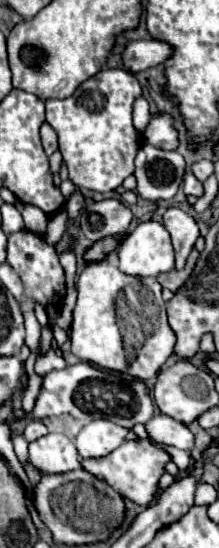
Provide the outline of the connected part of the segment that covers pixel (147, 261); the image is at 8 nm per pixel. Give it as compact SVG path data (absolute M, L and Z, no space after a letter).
M156 220L140 222L126 236L126 240L122 240L118 256L118 268L124 274L132 276L158 276L174 268L174 250L170 244L170 234Z

